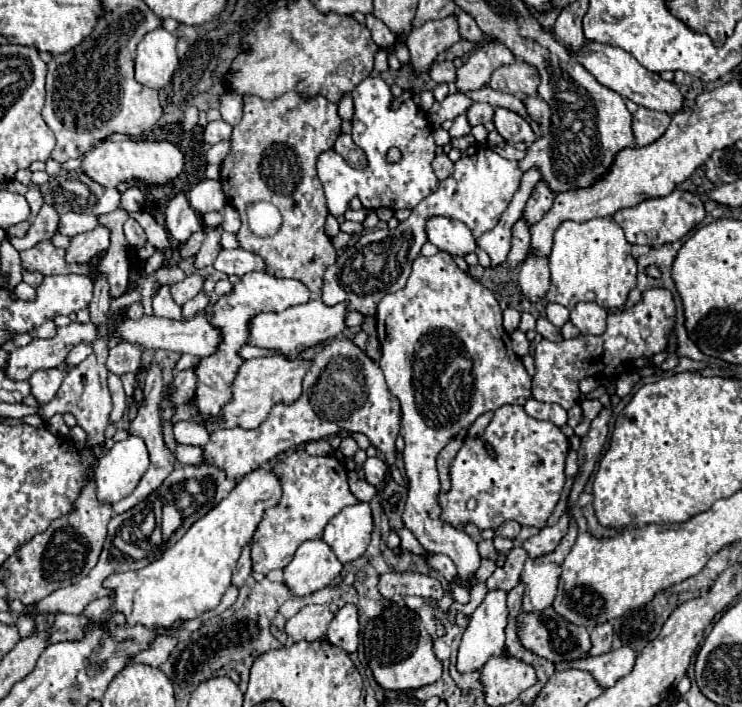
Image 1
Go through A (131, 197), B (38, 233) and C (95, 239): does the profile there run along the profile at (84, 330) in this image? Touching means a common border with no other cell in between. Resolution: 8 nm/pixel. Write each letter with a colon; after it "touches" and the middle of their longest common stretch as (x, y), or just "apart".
A: apart
B: apart
C: apart

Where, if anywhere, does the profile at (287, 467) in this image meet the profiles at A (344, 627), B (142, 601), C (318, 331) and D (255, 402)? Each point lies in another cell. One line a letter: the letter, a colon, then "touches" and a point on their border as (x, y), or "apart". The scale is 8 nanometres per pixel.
A: apart
B: touches (272, 506)
C: apart
D: apart

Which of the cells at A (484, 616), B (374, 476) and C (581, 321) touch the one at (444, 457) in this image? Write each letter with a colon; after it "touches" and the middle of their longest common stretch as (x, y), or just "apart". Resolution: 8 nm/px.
A: apart
B: apart
C: apart

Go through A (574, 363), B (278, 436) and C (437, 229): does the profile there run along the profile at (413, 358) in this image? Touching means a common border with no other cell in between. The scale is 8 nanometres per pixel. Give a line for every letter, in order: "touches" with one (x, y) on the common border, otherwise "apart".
A: touches (531, 386)
B: touches (392, 395)
C: touches (446, 251)

